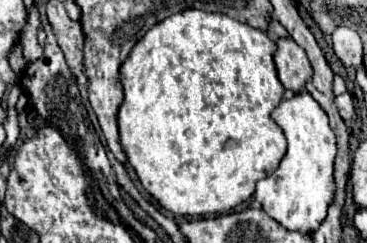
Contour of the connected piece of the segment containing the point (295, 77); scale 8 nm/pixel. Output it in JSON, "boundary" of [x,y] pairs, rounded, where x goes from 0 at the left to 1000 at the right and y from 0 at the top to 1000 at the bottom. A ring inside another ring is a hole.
{"boundary":[[[757,160],[757,210],[747,226],[747,259],[757,284],[757,317],[779,366],[796,383],[823,383],[834,333],[850,317],[850,267],[823,193],[812,193],[796,160]]]}

